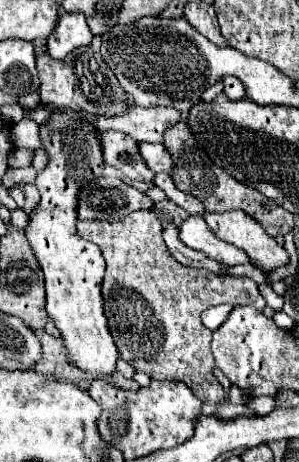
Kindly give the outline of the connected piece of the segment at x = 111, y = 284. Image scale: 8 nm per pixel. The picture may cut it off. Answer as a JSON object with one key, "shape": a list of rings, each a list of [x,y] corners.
{"shape":[[[137,211],[121,221],[77,221],[77,235],[95,243],[105,261],[107,271],[103,279],[103,299],[105,299],[105,315],[109,319],[109,329],[113,333],[115,345],[121,353],[121,359],[131,363],[137,371],[147,373],[151,379],[169,379],[185,383],[197,399],[203,403],[225,403],[225,389],[213,377],[213,355],[211,355],[211,331],[201,323],[201,313],[209,307],[221,303],[239,303],[251,305],[255,309],[265,307],[265,299],[261,297],[257,283],[249,277],[217,277],[209,271],[197,271],[183,267],[161,241],[163,227],[153,211]]]}

